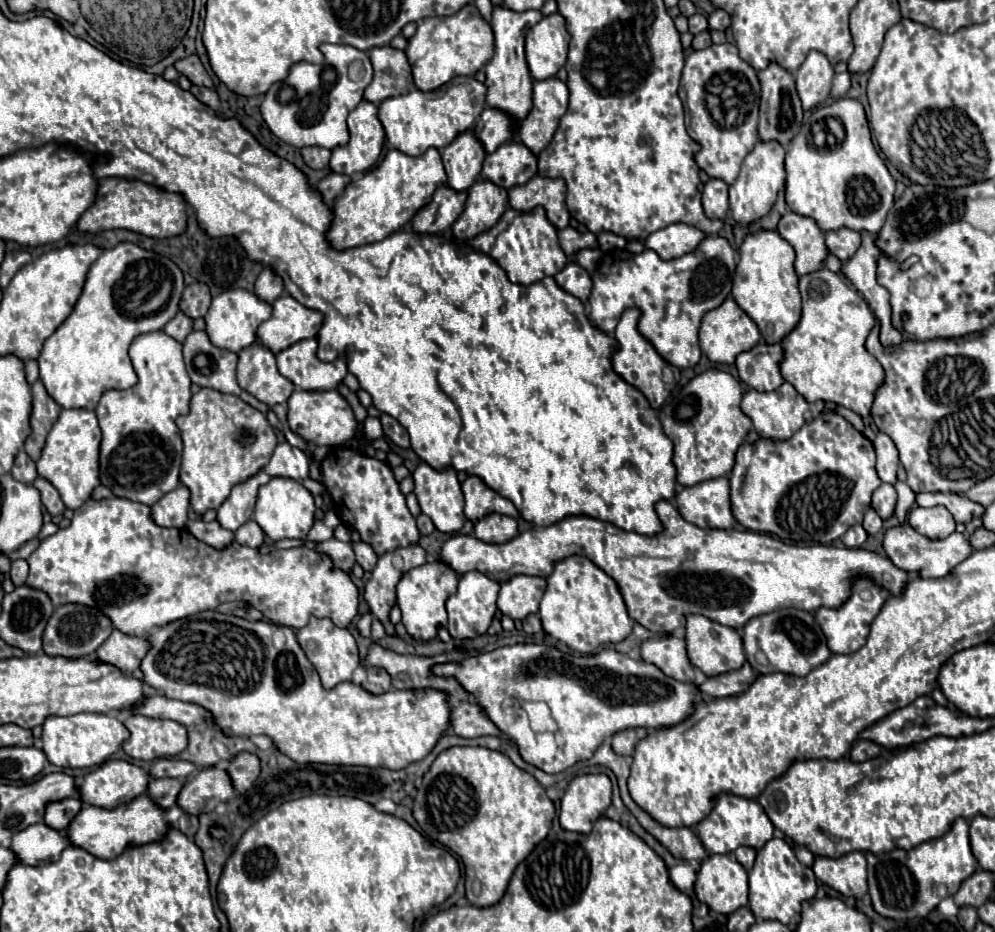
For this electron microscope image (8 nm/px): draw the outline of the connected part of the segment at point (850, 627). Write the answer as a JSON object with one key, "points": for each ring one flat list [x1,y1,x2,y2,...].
{"points":[[856,577,852,583,850,597,838,609,824,609,824,607,816,609,814,617,816,617,816,623,820,625,822,633,826,635,828,649,832,653,854,653,854,651,858,651,864,645,868,631,870,631,870,625,872,625,874,617,878,615,878,611,882,609,888,595,890,593,884,587,880,587,878,583,874,583,872,579]]}

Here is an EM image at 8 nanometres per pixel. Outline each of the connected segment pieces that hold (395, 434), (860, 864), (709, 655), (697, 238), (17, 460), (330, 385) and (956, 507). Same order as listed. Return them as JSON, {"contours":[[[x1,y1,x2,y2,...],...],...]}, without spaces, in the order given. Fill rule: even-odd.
{"contours":[[[382,413,382,415,380,415,380,421,382,421,384,435,386,435,394,445,398,445,398,447,402,447,402,449,408,449,408,447,410,447,410,439,408,439,406,429,404,429,394,417]],[[850,851,840,857,814,857,816,877,842,893,844,897,862,897,866,885,866,859,862,851]],[[688,615,688,617,686,617,686,635,684,635,684,639,686,639,686,651,688,651,690,663,692,663,696,669,704,671,708,677,716,677,716,675,722,675,722,673,740,669,742,663,746,661,740,635,738,635,732,627,726,627,726,625,708,621,706,617],[710,631,716,631,718,637,712,637]],[[674,223,668,225,656,233,652,233,644,245,650,247,652,251,656,251,662,259,670,261,676,257,682,257,686,253,690,253,692,249,696,249,696,245,704,239,704,233,698,231,696,227,684,225,684,223]],[[20,449,16,453,10,473,12,473,12,477,16,477,16,481,22,481,22,483,34,483,34,479,38,477,36,465,34,465,34,461,28,457,28,453,24,449]],[[304,339,276,355,278,371,302,391,330,391,336,389,346,371,342,359,324,363,316,357,316,339]],[[918,493,916,505,920,507,934,507,944,505,954,515,958,523,968,523,974,517,974,501,970,501,966,495,958,493]]]}

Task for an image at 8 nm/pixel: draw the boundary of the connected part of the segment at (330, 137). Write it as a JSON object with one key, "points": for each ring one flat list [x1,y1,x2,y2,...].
{"points":[[320,45,324,63,314,65,300,61,290,69,290,75,284,79,286,85,296,89,296,101,280,103,276,99,276,87,272,87,260,105,262,117,270,131,294,147,320,145,334,149,348,143,348,113,362,101,364,89,372,81,372,63,366,51,354,49,350,45]]}

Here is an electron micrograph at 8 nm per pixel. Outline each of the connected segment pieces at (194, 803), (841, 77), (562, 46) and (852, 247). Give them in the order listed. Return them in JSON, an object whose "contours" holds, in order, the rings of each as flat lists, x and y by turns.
{"contours":[[[216,767,198,769,184,781,178,793,178,807,190,815,200,815,212,811,220,801,228,801,232,795,234,789,226,771]],[[844,71,844,73,836,73,834,75,834,83,832,83,832,91,830,91,830,97,832,99,838,99,838,97,844,97,850,89,850,73]],[[560,13,542,17,526,33,526,61,534,79,548,79,566,63,570,33]],[[838,229,826,235,828,251,836,255,842,263,850,261,854,253,860,249,860,245,862,245,862,237,858,231,852,231,852,229]]]}

